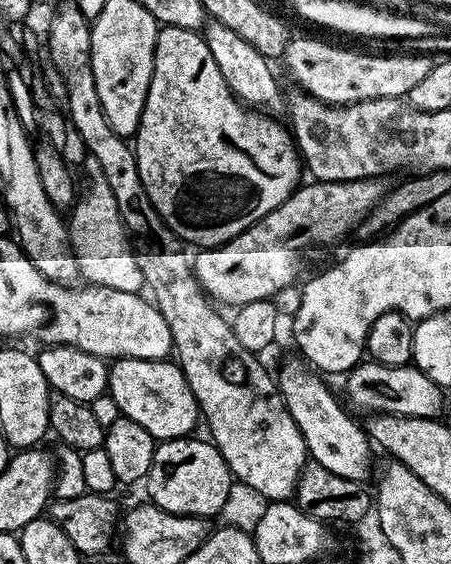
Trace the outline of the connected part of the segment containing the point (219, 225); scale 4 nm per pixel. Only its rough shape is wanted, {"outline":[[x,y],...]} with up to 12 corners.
{"outline":[[163,26],[134,152],[185,243],[233,241],[301,184],[277,118],[199,32]]}

